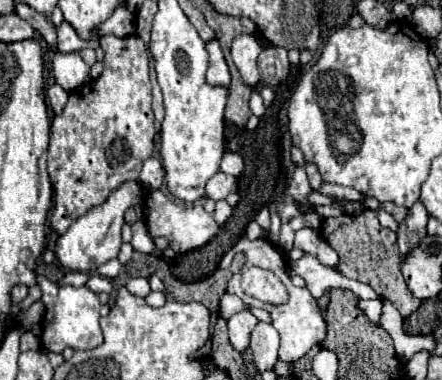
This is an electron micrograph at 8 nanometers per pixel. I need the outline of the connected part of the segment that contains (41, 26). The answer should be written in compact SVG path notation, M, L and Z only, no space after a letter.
M15 3L15 9L17 9L17 15L23 17L35 31L39 31L43 35L43 39L47 41L47 45L55 51L57 49L57 35L55 35L55 27L51 25L51 21L45 15L35 13L29 5Z

